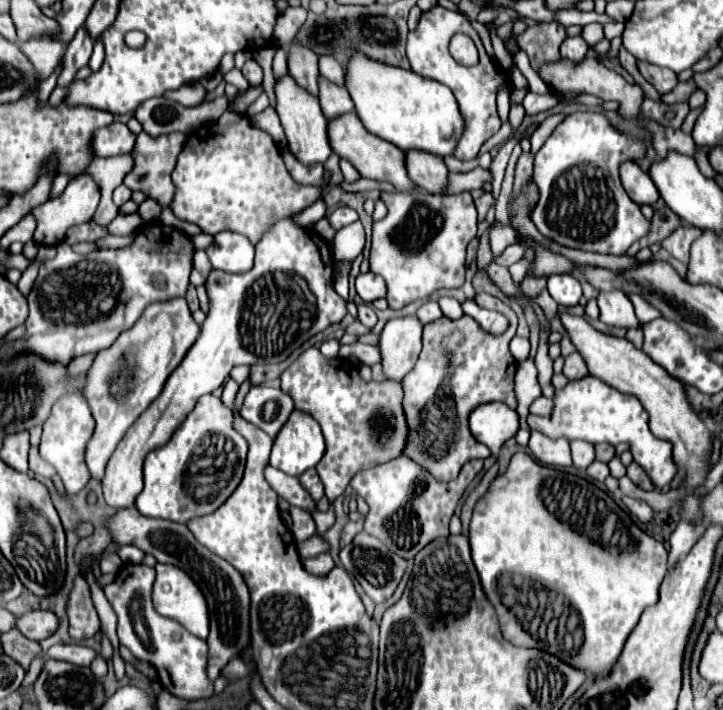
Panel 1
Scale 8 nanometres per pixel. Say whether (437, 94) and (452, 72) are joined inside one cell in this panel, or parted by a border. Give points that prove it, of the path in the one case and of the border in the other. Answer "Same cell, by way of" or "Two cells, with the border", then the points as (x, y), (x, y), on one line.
Two cells, with the border (411, 69), (412, 72), (424, 78), (440, 82), (440, 84), (447, 86), (452, 91), (466, 123), (465, 134), (461, 142), (458, 142), (458, 145)

